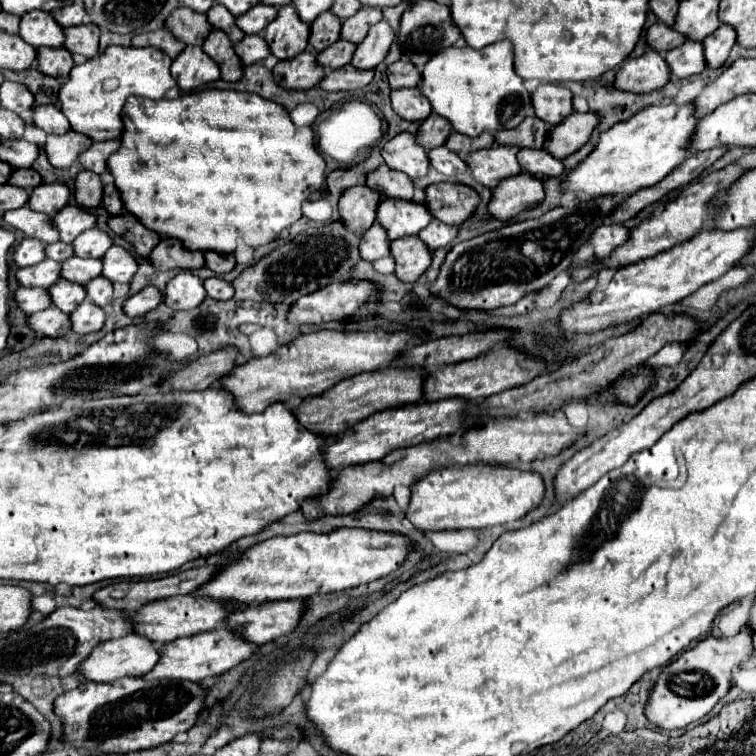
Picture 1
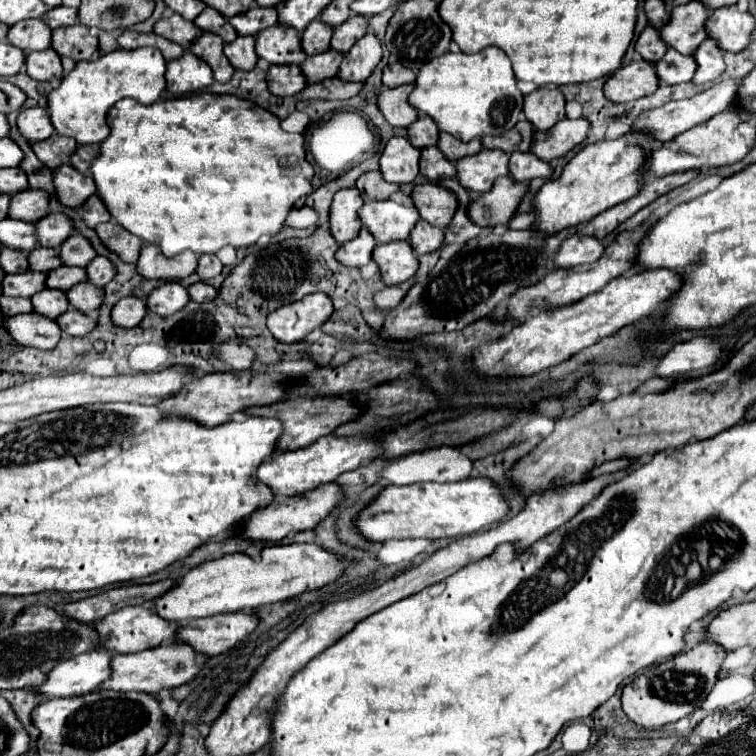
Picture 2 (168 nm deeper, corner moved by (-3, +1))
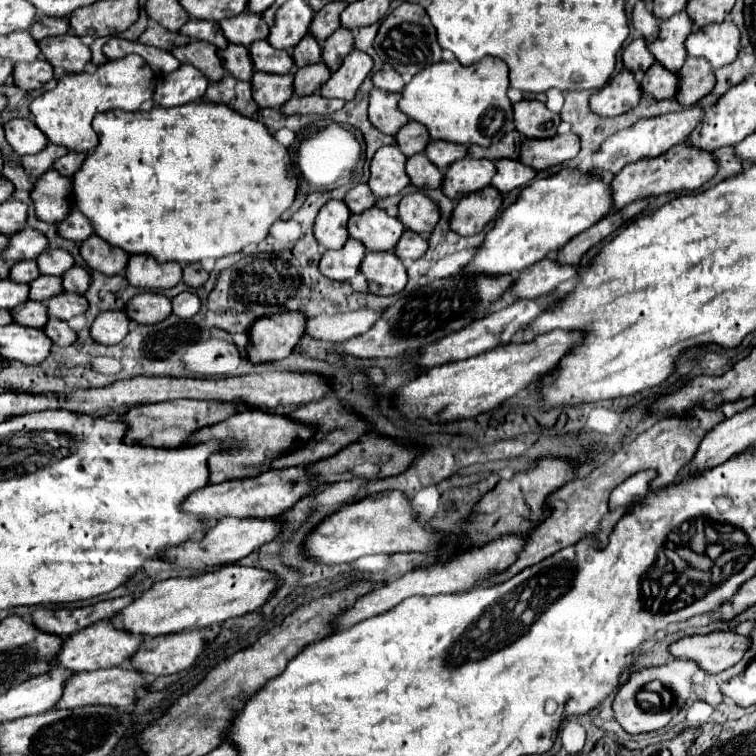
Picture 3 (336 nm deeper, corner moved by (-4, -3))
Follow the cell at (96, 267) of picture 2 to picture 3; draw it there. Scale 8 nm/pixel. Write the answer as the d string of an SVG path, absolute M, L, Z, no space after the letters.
M72 267L62 275L62 291L84 293L88 289L88 271L82 267Z

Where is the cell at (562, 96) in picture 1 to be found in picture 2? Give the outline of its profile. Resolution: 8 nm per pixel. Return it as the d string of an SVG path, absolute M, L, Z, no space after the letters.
M535 89L531 95L525 95L525 107L523 107L527 119L533 123L535 129L541 129L541 131L547 131L551 129L557 121L561 121L565 117L565 97L559 89Z

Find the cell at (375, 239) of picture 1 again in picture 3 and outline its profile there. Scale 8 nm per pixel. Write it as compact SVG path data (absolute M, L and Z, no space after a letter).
M348 239L340 251L326 251L318 263L318 269L332 281L350 281L356 273L360 273L364 255L364 247L360 247L356 239Z

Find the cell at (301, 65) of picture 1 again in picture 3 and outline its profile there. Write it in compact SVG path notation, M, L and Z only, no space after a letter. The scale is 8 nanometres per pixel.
M256 71L252 75L252 97L258 103L258 107L278 109L294 95L292 81L294 81L292 73L272 75L272 73Z

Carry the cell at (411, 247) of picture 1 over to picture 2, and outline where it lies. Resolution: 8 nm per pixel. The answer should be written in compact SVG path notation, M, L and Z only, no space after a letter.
M409 241L377 245L373 259L379 263L385 285L401 285L419 269L419 257L411 249Z

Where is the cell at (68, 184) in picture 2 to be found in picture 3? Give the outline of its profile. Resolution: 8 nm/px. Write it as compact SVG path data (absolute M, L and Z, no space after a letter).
M46 171L34 185L30 197L34 203L36 219L46 223L60 223L70 211L70 179L56 175L56 171Z

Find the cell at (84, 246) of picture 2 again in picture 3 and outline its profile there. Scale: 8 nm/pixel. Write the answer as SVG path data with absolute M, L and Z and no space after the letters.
M46 249L44 255L36 257L36 265L40 275L64 275L64 271L68 271L68 267L74 265L74 259L70 253L62 251L62 249Z

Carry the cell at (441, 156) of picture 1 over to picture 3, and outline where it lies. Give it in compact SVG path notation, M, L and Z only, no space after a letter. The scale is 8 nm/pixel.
M424 153L412 155L406 159L406 175L410 177L410 183L418 189L436 189L440 187L442 173L428 163L428 157Z

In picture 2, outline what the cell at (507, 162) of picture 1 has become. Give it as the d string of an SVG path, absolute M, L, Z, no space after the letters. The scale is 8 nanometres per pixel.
M481 149L477 155L459 159L455 167L463 187L471 193L485 193L497 177L509 175L509 153L501 149Z

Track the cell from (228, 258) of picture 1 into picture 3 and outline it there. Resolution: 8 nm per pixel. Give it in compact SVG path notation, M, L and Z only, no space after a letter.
M188 263L184 269L182 269L182 281L188 285L188 287L200 287L204 281L208 279L208 273L200 267L200 263Z

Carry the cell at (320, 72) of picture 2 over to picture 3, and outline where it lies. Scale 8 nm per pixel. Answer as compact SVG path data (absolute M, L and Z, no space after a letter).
M324 63L300 67L294 75L294 95L304 97L316 93L320 85L324 85L330 79L330 75L332 73L328 71L328 67L324 67Z

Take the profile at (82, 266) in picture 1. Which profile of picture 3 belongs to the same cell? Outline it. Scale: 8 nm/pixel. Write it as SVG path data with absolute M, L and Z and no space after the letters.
M38 277L30 283L30 293L28 299L32 301L48 301L50 297L60 293L60 277Z

